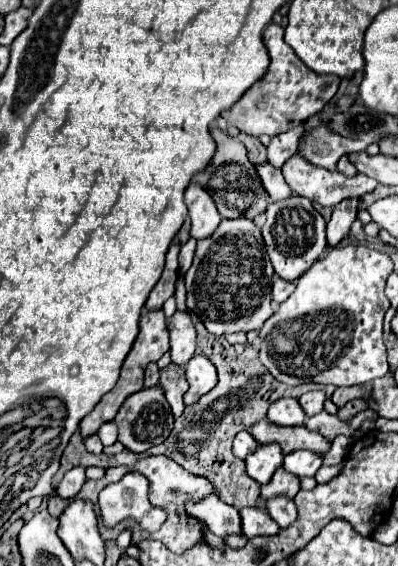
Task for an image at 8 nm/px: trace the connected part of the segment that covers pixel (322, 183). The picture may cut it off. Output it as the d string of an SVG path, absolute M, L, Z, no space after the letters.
M293 154L285 164L283 164L283 176L287 178L287 184L291 190L299 196L309 198L311 202L319 202L321 206L337 206L343 198L361 198L367 192L373 192L377 182L373 178L367 178L365 174L357 174L355 178L347 178L339 174L337 170L331 172L327 168L313 166L309 160L305 160L301 154Z

